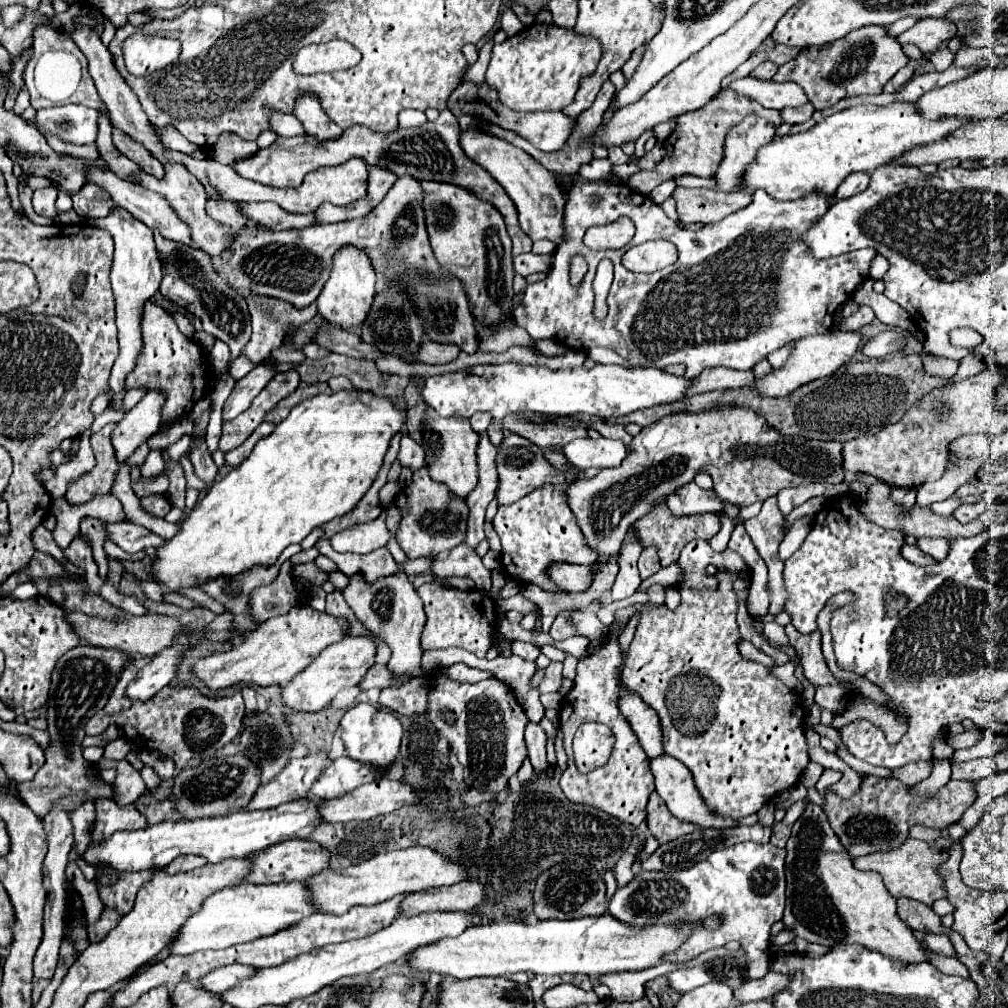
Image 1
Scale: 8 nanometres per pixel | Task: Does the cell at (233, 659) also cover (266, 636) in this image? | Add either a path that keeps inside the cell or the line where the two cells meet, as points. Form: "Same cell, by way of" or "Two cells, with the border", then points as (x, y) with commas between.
Same cell, by way of (249, 648)

